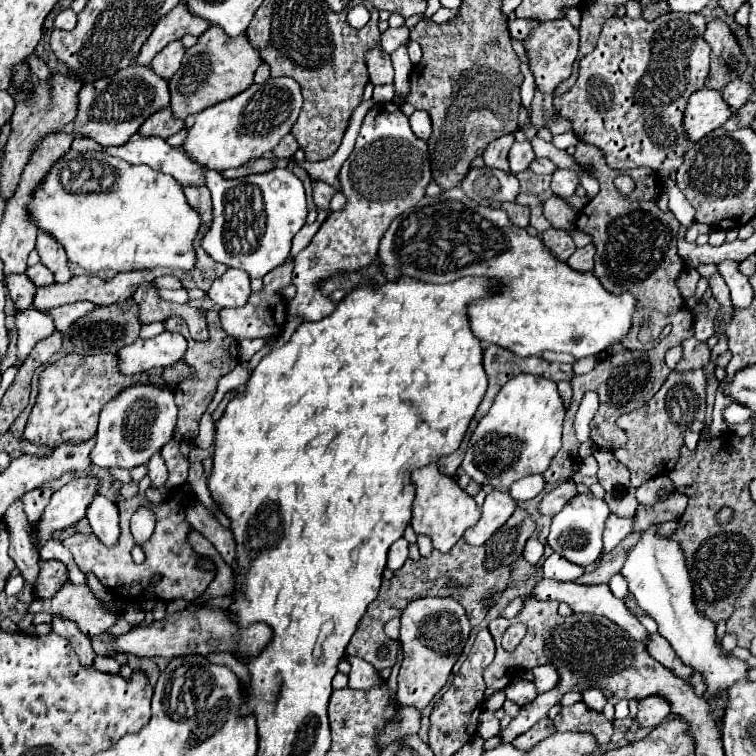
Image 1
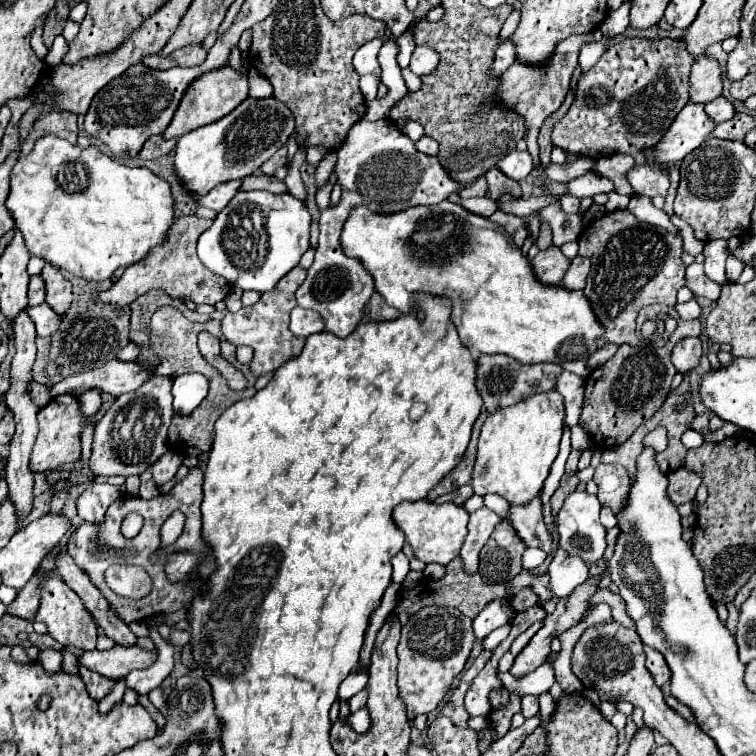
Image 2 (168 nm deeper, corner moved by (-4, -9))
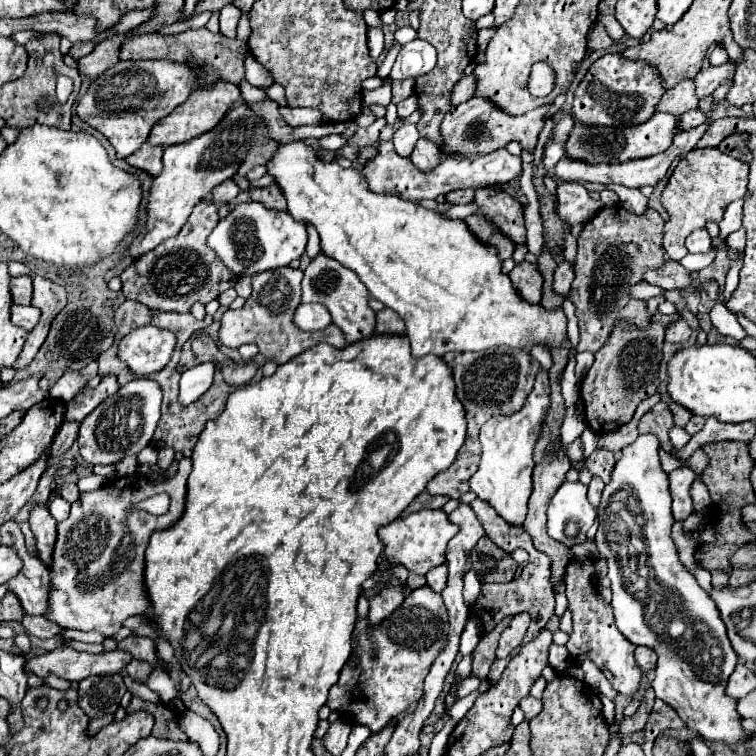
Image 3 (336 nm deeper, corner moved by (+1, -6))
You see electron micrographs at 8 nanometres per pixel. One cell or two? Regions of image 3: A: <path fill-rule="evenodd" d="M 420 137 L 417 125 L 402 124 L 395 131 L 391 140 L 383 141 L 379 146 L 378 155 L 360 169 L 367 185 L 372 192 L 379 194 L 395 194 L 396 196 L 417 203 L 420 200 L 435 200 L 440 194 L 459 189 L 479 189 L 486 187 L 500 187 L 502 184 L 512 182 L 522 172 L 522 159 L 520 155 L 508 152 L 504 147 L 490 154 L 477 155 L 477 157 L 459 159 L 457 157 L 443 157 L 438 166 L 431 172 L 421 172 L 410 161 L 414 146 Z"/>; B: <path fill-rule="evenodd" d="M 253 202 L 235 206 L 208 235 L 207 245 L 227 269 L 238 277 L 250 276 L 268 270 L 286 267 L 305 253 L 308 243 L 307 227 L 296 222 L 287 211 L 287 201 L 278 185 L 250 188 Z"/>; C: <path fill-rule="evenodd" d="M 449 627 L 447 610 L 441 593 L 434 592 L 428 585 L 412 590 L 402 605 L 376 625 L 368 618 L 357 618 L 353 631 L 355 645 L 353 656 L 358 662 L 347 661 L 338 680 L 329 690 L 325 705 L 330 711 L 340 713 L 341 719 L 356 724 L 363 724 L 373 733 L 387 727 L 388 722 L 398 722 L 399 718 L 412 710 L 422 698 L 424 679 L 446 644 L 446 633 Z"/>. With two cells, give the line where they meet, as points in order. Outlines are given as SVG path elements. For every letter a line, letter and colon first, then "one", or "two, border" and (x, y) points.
A: two, border (391, 140), (393, 149), (399, 155), (409, 157)
B: two, border (253, 201), (260, 202), (270, 209), (286, 211)
C: one

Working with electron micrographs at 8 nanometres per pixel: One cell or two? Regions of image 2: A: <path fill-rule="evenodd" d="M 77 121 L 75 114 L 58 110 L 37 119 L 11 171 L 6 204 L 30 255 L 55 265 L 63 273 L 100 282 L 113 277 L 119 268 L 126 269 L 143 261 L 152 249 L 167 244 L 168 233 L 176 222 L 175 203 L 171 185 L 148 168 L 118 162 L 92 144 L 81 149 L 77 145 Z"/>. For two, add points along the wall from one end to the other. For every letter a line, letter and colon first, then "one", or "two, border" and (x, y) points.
A: two, border (76, 144), (72, 144), (65, 138), (45, 133), (34, 143), (29, 152), (21, 155)

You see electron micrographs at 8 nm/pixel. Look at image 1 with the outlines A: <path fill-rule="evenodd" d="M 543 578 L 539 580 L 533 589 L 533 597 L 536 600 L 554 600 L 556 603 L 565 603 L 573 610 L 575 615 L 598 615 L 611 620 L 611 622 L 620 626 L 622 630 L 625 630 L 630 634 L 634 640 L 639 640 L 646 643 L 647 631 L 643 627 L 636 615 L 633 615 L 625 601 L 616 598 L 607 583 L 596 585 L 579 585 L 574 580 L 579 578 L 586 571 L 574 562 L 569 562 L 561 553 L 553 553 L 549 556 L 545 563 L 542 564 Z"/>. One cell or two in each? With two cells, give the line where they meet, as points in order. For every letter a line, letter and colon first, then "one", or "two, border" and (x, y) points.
A: two, border (543, 577), (559, 581), (573, 581)

